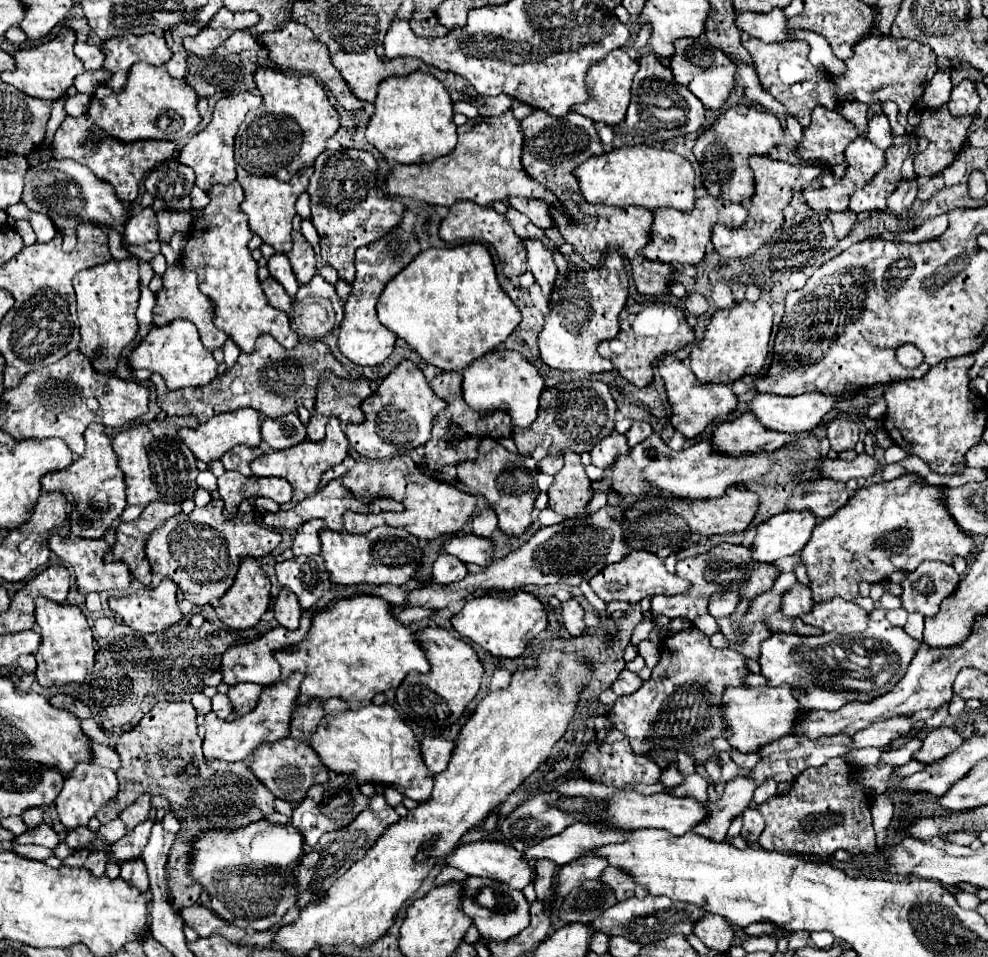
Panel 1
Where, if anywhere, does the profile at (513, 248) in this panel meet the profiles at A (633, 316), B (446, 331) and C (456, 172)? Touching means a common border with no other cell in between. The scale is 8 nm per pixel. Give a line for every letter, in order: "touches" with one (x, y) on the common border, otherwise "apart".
A: apart
B: touches (472, 241)
C: touches (470, 201)

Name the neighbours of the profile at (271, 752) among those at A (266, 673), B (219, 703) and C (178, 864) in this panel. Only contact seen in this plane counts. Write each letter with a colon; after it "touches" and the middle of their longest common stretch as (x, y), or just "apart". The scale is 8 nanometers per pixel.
A: apart
B: apart
C: touches (259, 781)

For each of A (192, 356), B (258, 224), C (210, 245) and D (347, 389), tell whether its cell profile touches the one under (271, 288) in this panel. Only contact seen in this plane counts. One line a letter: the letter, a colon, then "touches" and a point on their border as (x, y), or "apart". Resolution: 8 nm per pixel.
A: apart
B: apart
C: touches (269, 303)
D: apart

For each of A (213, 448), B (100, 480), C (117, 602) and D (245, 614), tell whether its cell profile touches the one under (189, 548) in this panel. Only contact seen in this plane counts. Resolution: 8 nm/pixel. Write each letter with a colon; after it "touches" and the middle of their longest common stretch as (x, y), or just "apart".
A: apart
B: apart
C: touches (174, 583)
D: touches (235, 575)

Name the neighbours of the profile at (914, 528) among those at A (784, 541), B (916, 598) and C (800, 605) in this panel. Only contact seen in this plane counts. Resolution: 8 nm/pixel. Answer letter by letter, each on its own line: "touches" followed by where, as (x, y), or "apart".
A: touches (810, 536)
B: touches (929, 560)
C: touches (811, 594)

